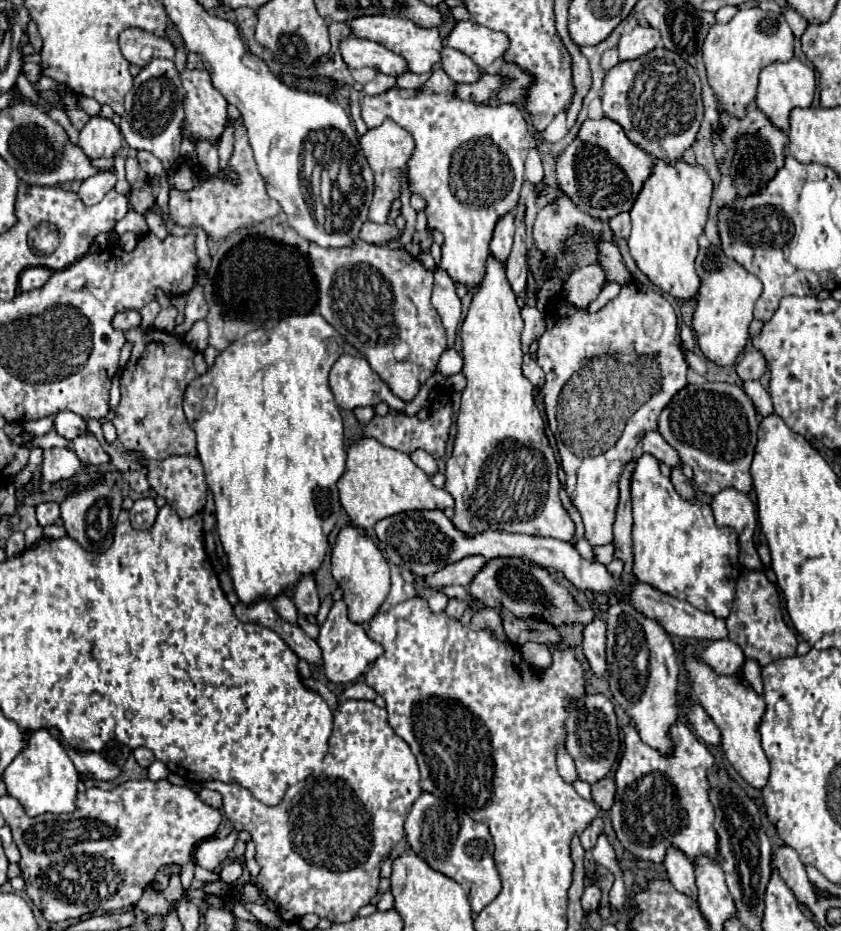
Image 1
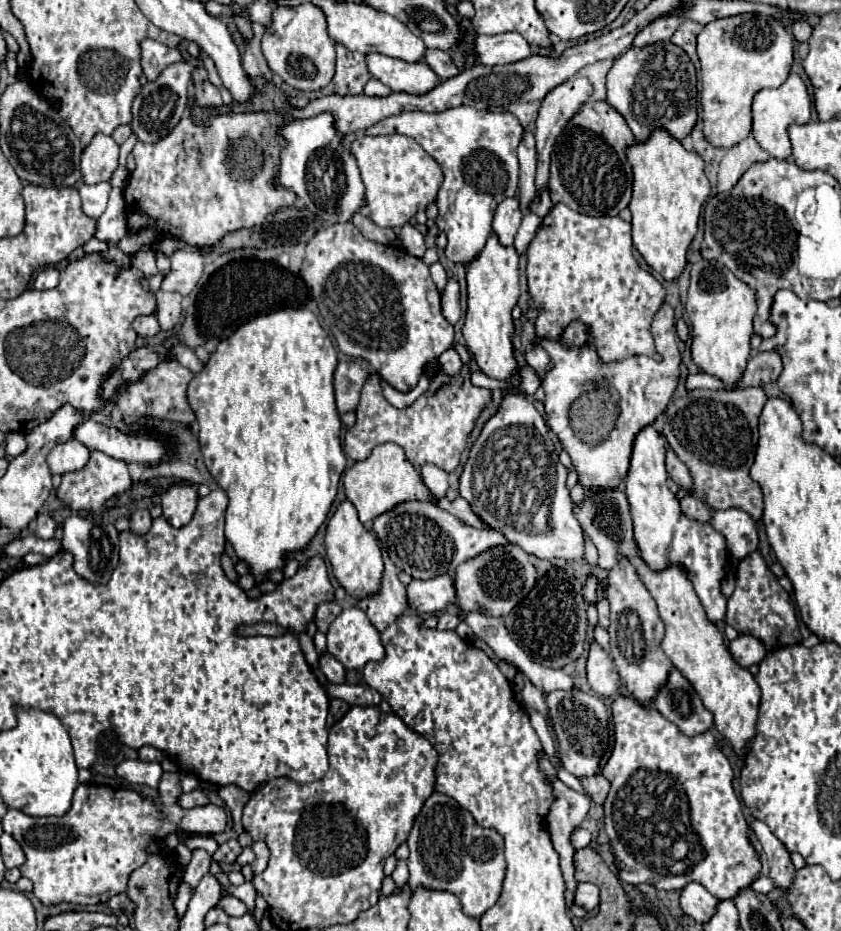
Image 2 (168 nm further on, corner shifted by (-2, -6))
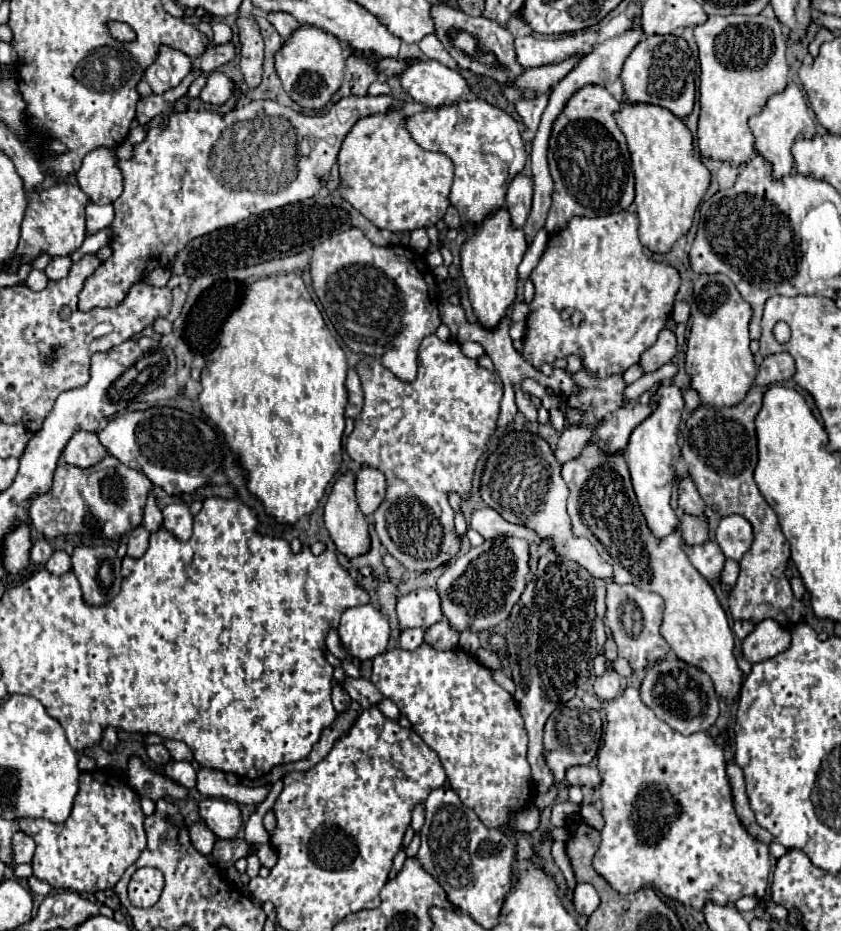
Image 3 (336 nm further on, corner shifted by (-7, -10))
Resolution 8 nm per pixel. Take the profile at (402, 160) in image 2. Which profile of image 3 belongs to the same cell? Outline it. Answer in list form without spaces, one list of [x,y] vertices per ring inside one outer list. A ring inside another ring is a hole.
[[[405,105],[387,113],[359,119],[343,139],[337,163],[341,175],[339,195],[347,199],[375,227],[405,233],[435,225],[449,207],[453,163],[443,153],[421,149],[405,127]]]

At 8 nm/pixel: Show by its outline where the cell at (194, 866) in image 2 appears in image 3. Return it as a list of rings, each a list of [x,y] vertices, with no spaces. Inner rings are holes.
[[[191,823],[189,825],[189,833],[191,833],[191,843],[193,843],[193,847],[197,849],[197,851],[201,851],[201,853],[211,853],[211,849],[213,849],[213,845],[215,845],[215,835],[211,833],[211,829],[205,825],[205,823]]]

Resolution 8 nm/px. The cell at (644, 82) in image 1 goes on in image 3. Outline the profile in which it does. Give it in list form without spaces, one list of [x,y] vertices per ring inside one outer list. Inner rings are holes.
[[[649,35],[635,45],[623,71],[623,97],[631,103],[655,103],[667,107],[673,115],[685,119],[695,103],[695,59],[683,37]]]

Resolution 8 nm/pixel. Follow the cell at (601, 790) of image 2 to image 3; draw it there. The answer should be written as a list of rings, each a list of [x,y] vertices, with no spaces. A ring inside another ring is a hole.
[[[575,765],[569,767],[565,773],[565,779],[569,785],[579,785],[579,787],[597,787],[601,783],[599,771],[597,767],[589,767],[589,765]]]

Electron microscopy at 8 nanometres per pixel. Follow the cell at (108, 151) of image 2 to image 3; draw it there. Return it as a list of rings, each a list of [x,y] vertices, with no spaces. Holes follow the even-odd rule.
[[[95,149],[85,155],[77,181],[91,203],[113,203],[123,191],[123,175],[117,167],[117,155],[113,149]]]

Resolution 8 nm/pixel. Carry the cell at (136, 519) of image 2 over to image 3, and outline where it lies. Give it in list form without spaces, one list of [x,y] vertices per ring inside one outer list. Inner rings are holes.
[[[139,525],[137,529],[131,531],[127,539],[127,555],[137,559],[147,551],[147,547],[149,547],[149,531],[143,525]]]

